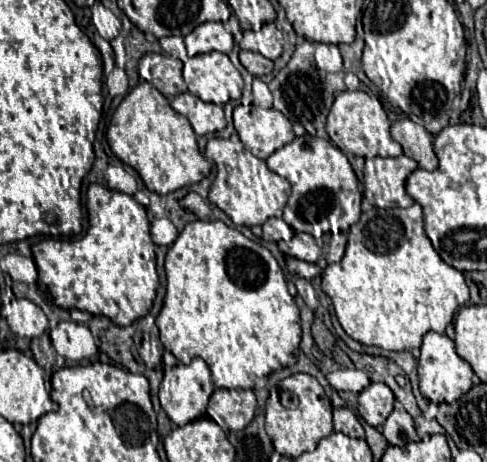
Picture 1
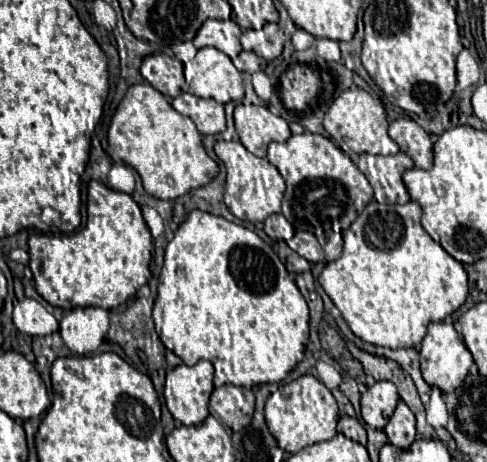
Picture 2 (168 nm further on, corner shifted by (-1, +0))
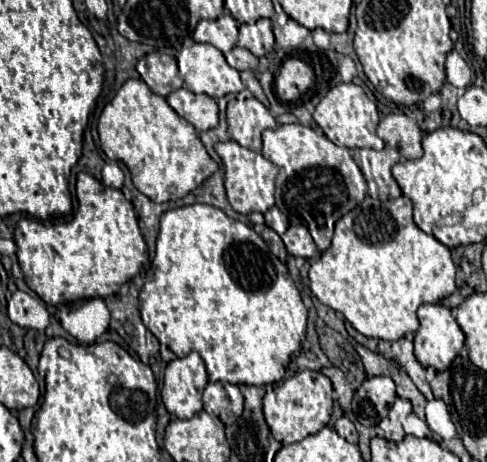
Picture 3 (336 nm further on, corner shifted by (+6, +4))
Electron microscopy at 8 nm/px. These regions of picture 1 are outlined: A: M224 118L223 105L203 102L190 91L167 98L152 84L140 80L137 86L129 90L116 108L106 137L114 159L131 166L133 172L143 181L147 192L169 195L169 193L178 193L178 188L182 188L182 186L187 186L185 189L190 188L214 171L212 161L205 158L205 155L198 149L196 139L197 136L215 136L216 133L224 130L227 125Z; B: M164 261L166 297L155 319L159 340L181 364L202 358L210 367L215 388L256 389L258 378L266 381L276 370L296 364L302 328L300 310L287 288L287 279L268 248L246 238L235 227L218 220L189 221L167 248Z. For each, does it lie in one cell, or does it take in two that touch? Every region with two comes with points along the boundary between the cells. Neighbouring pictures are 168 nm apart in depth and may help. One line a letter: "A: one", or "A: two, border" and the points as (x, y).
A: two, border (169, 98), (169, 105), (186, 118), (197, 135)
B: one

